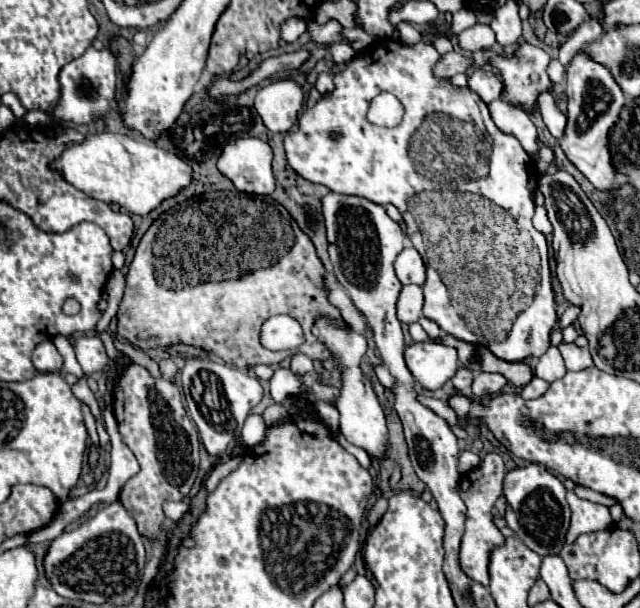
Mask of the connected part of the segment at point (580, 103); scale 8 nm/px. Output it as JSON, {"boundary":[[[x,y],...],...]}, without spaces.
{"boundary":[[[579,51],[567,69],[567,127],[559,145],[565,157],[587,177],[587,181],[593,183],[597,191],[617,191],[621,187],[619,181],[615,181],[619,173],[611,163],[609,133],[611,127],[615,127],[615,119],[619,119],[623,103],[623,91],[611,77],[609,69],[593,63],[585,51]]]}

